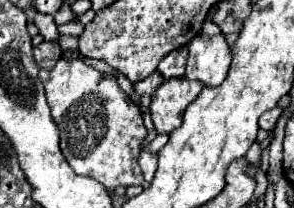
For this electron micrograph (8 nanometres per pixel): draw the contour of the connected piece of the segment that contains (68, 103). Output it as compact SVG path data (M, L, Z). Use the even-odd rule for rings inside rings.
M61 57L53 69L39 69L39 79L45 85L45 93L49 99L53 121L61 131L61 153L67 163L73 167L77 175L87 175L97 179L107 191L117 187L131 187L143 183L141 167L137 165L137 157L141 151L141 141L147 137L147 129L143 127L139 107L121 91L117 77L111 73L101 73L95 67L89 67L81 59L65 59Z

